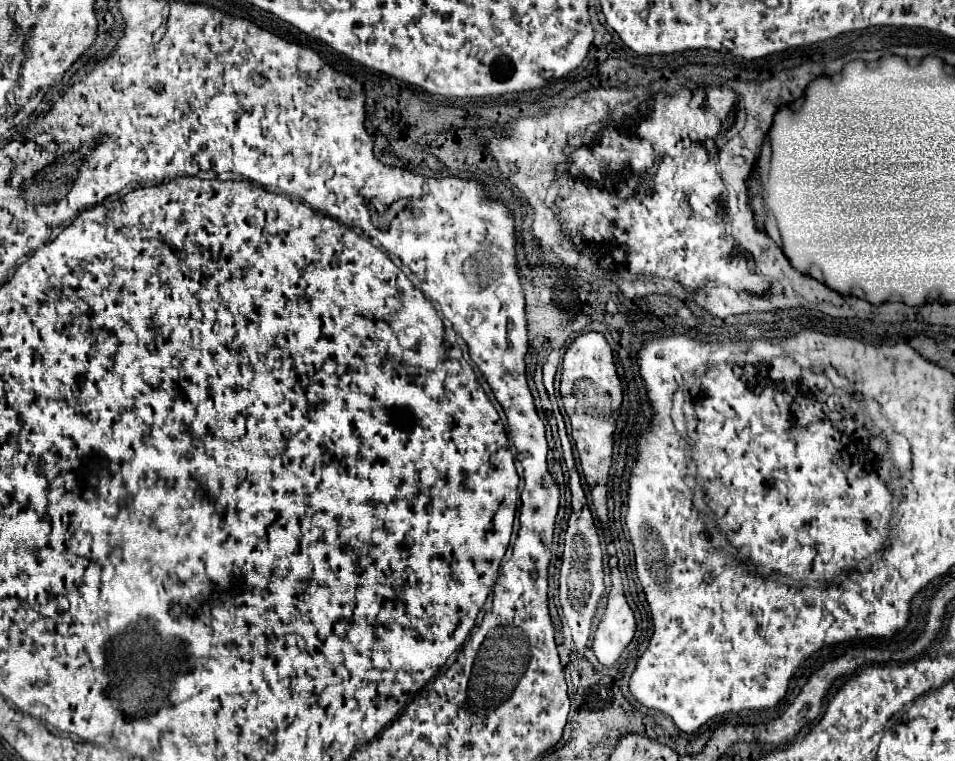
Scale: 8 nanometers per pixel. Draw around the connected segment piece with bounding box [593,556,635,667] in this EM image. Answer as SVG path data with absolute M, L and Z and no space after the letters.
M611 557L608 564L611 571L611 589L607 595L605 613L593 639L593 651L597 659L607 667L619 659L635 633L635 617L624 595L617 557Z

